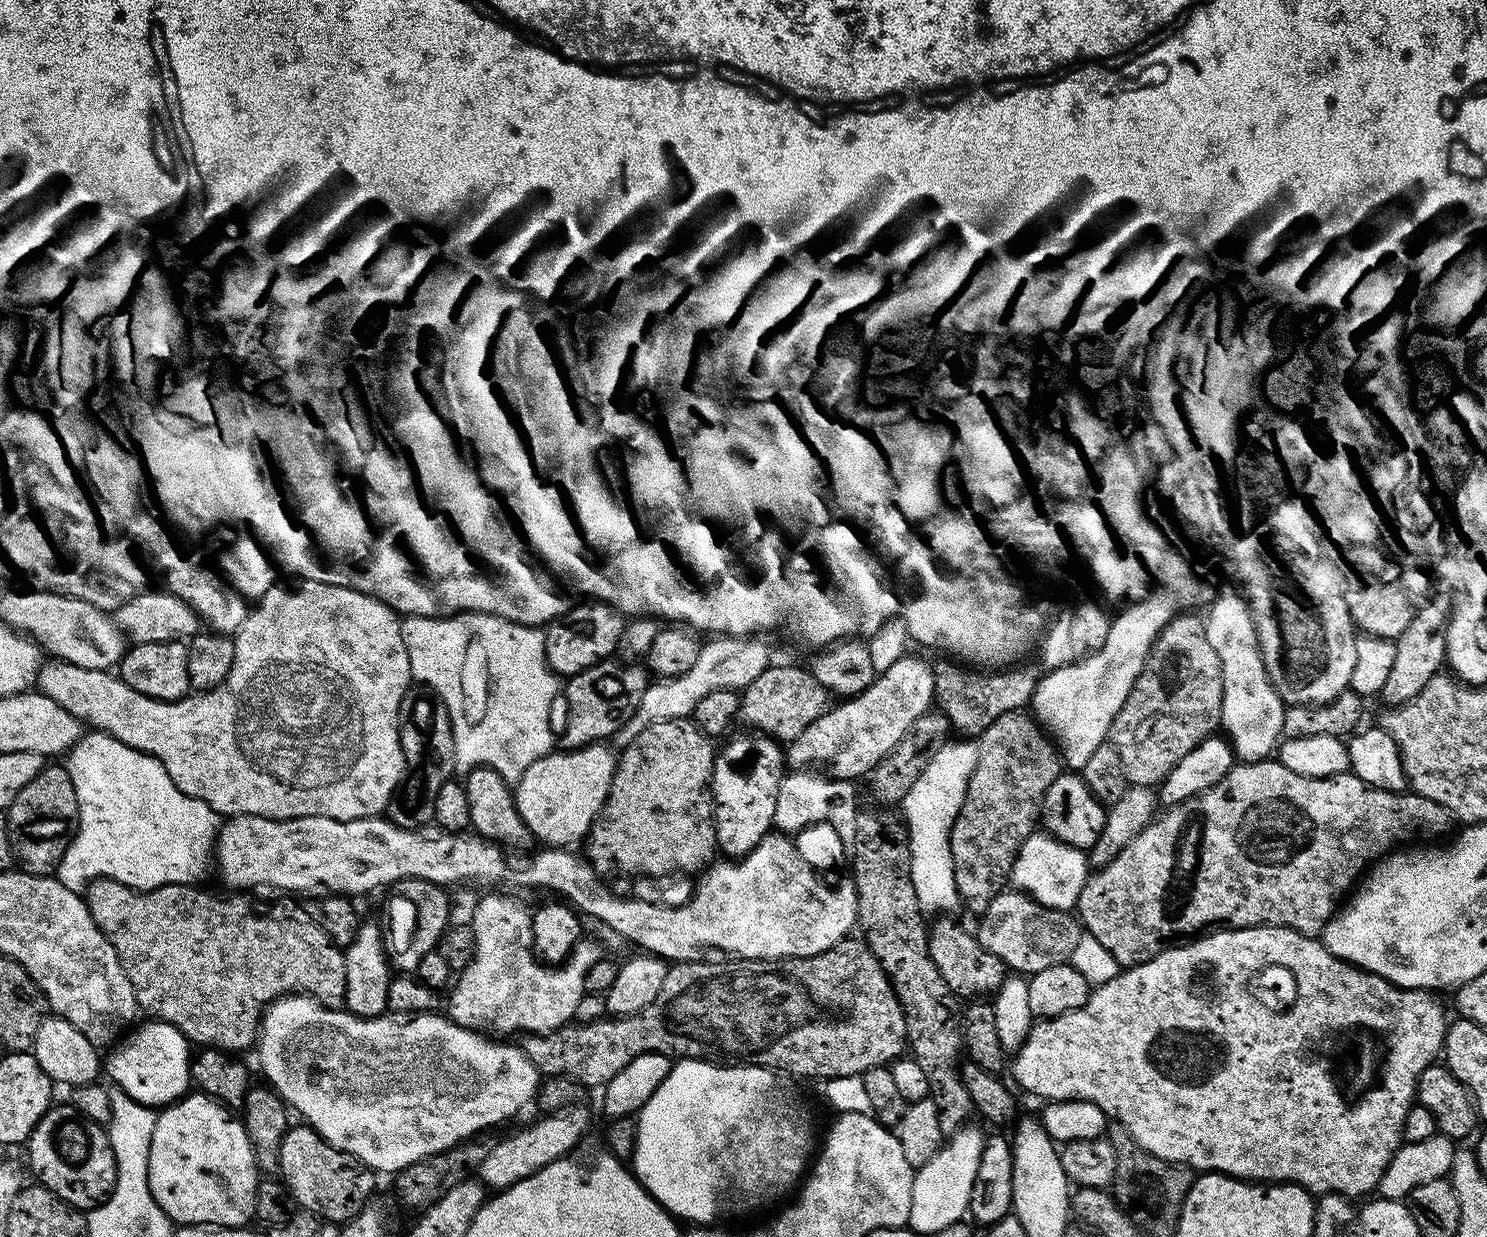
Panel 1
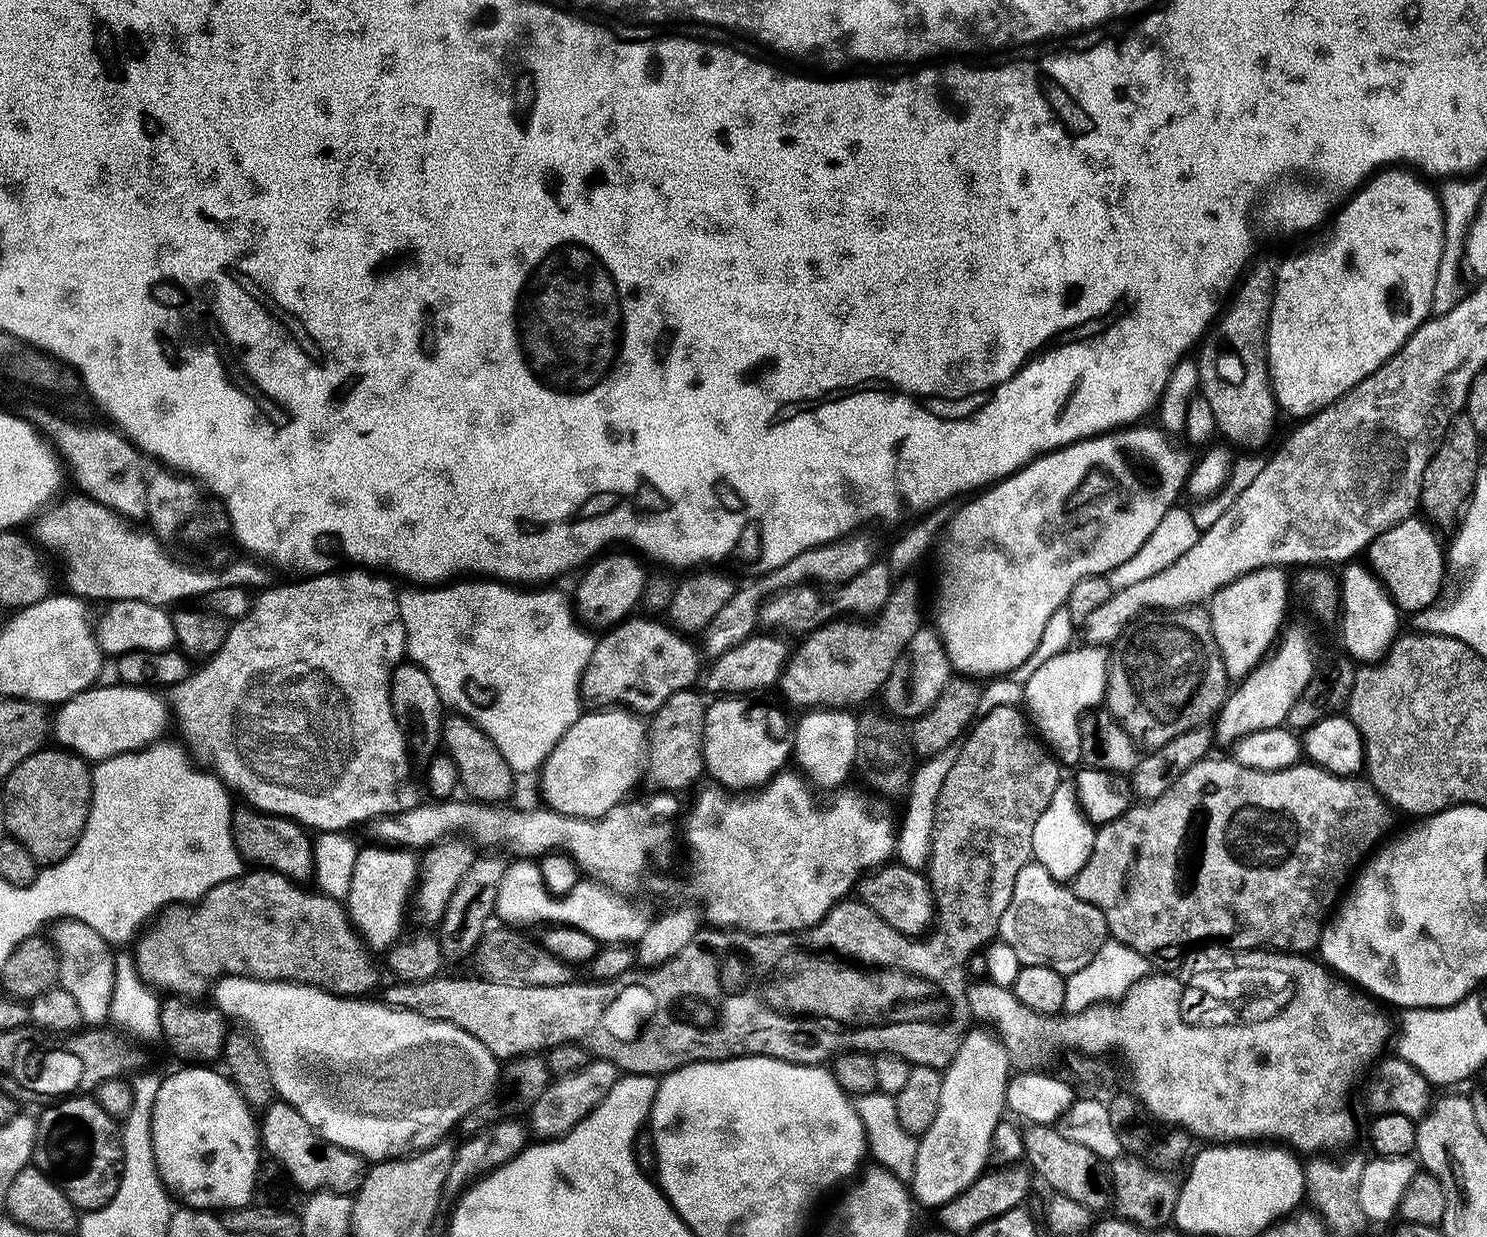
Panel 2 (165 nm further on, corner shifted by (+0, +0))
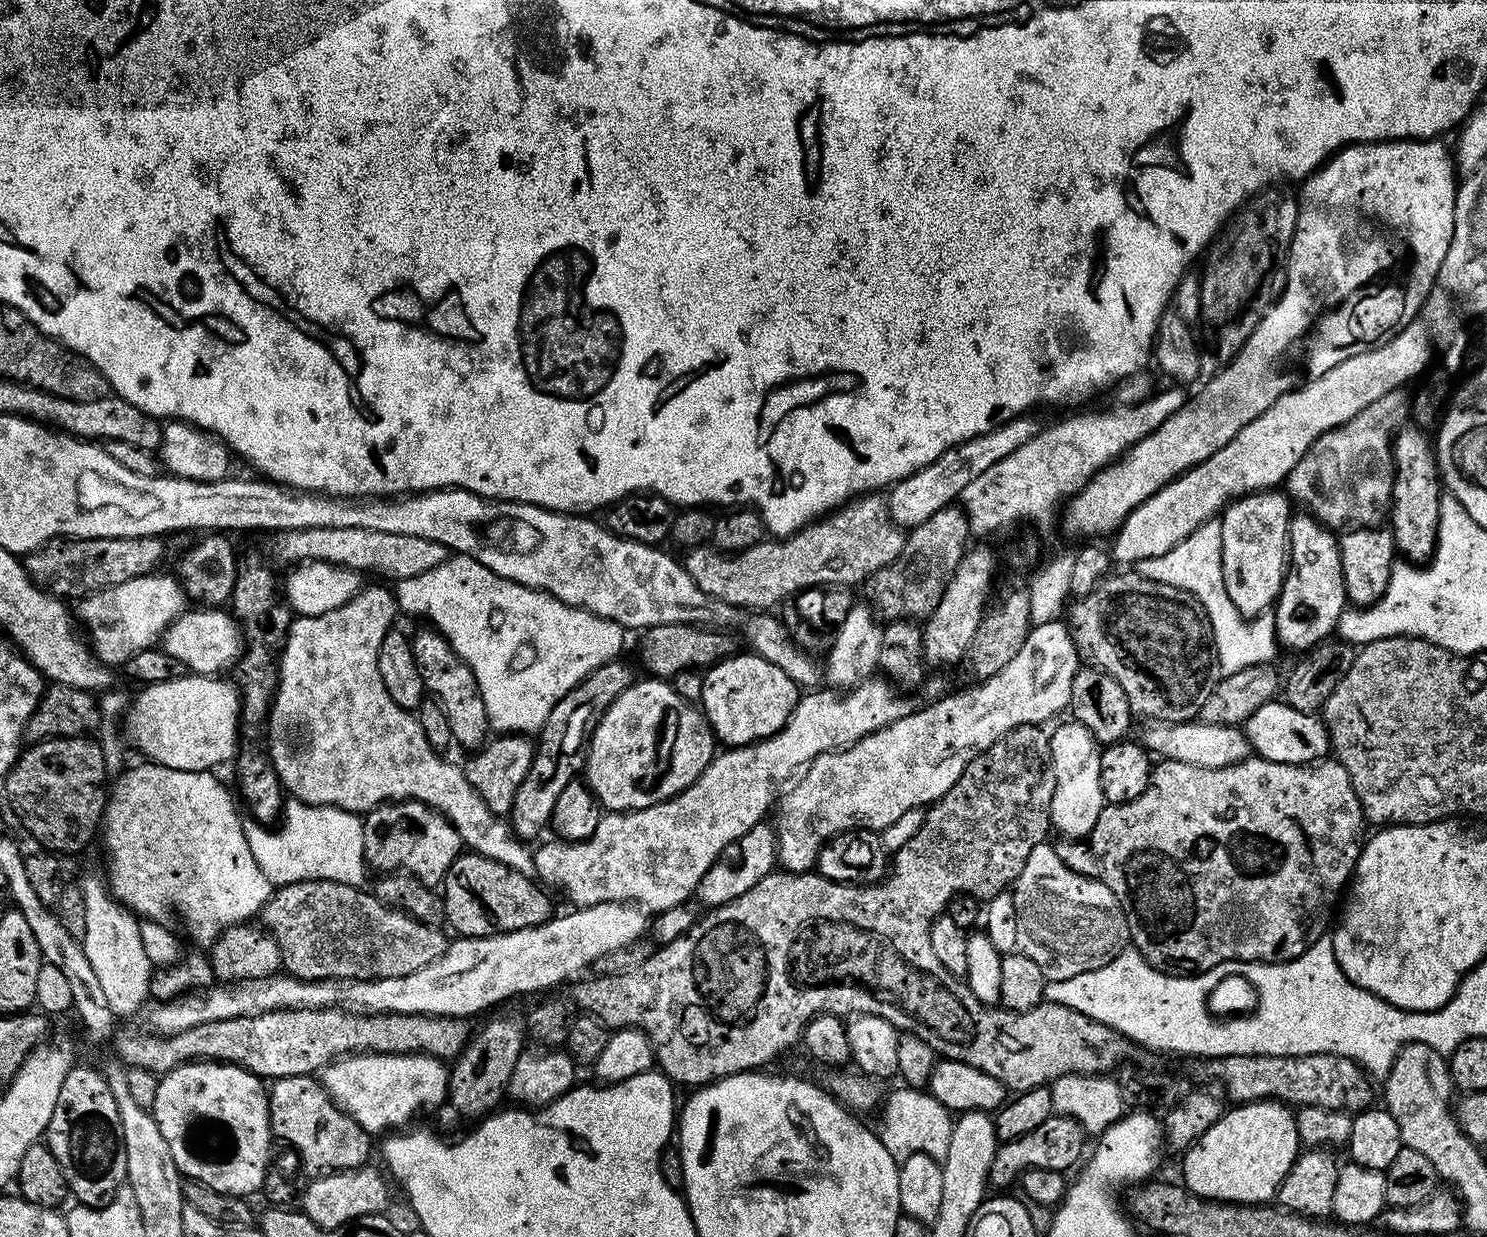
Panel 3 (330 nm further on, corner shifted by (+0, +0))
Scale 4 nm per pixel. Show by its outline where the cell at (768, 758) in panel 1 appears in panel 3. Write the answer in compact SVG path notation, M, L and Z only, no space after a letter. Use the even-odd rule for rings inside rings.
M755 654L740 655L725 656L703 673L704 685L698 701L705 720L712 727L713 736L721 745L728 748L741 748L747 744L756 744L759 740L768 740L778 734L788 725L788 719L795 712L796 704L802 695L798 685L786 674L782 674L782 670L774 666L774 662L766 662L766 658Z

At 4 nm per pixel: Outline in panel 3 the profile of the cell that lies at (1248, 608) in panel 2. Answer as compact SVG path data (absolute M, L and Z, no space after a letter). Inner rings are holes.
M1283 491L1249 492L1247 496L1241 496L1227 505L1219 517L1224 589L1226 594L1230 594L1230 602L1234 602L1240 615L1245 618L1265 615L1280 599L1284 575L1288 572L1288 531L1294 515L1294 508L1291 507L1293 505Z

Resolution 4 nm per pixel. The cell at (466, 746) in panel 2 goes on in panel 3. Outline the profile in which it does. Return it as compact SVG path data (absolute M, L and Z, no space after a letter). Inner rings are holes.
M424 626L416 637L411 637L410 643L418 674L422 674L425 693L435 700L442 714L446 714L453 741L467 750L481 747L489 739L490 725L486 702L482 702L482 690L478 690L478 678L474 678L474 670L470 670L470 666L458 658L445 637L431 627Z

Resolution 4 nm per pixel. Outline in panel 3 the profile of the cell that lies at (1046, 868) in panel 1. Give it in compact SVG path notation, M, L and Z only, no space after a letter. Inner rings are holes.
M1067 722L1055 733L1051 733L1052 741L1052 765L1056 771L1056 785L1054 786L1054 798L1052 799L1052 828L1060 831L1064 838L1086 838L1094 830L1094 822L1098 822L1098 814L1102 814L1106 803L1102 794L1102 782L1100 781L1100 754L1091 734L1084 727L1075 722Z

